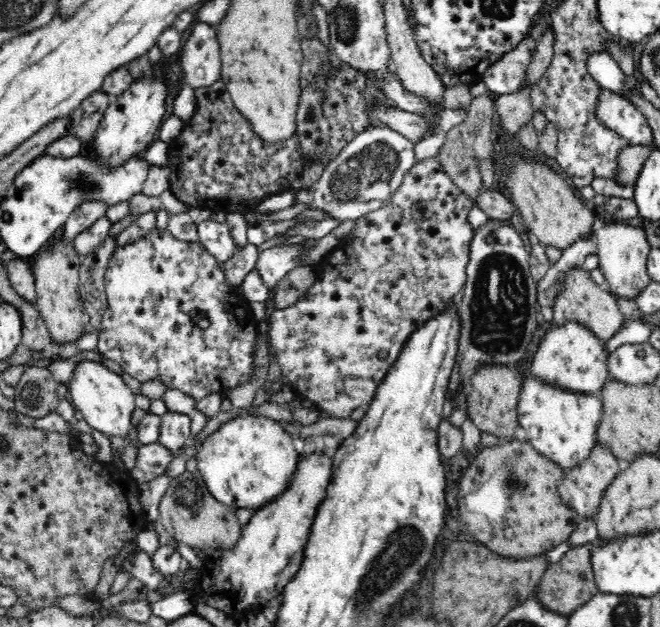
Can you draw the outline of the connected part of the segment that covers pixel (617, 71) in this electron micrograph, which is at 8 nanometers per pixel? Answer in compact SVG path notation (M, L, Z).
M592 52L585 60L588 74L601 86L623 96L623 92L634 84L622 67L606 52Z

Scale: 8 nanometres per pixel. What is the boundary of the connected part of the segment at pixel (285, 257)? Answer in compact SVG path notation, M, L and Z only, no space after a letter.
M303 244L290 248L276 246L260 254L256 269L268 290L272 290L290 270L304 265L303 247Z

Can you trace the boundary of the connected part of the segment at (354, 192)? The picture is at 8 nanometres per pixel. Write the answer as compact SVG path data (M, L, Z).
M387 125L370 126L342 148L309 189L294 194L293 204L306 204L324 212L326 218L339 220L341 224L355 221L386 206L416 160L414 145L404 135Z

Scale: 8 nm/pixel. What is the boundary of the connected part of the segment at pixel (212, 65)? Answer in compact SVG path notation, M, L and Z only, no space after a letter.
M204 22L195 24L181 52L180 64L192 88L206 88L220 81L221 51L214 25Z

